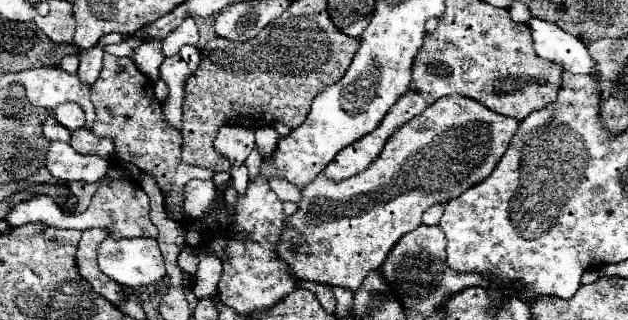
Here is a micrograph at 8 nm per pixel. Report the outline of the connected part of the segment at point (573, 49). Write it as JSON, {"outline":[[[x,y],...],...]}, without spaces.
{"outline":[[[532,18],[528,26],[534,36],[536,54],[540,58],[556,62],[564,72],[570,74],[590,74],[594,62],[580,38],[538,18]]]}

